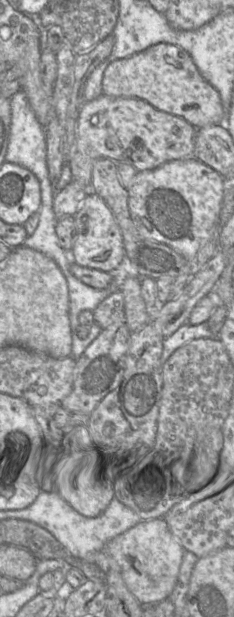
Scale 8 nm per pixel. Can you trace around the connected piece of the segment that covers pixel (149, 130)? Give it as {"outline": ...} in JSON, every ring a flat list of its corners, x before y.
{"outline":[[102,94,85,102,79,112,76,141,68,160,73,180,84,189,91,189,95,160,109,158,128,163,137,171,151,170,165,162,195,158,197,128,185,119,157,110,139,98,112,97]]}

